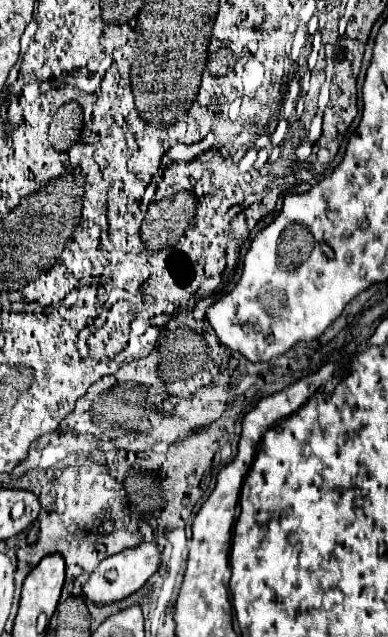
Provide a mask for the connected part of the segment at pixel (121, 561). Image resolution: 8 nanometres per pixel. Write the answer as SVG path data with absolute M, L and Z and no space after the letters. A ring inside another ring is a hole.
M143 542L137 548L123 550L119 554L107 556L105 560L99 562L99 566L89 574L87 582L81 586L83 596L89 602L95 602L99 606L127 598L129 594L133 594L135 590L139 590L147 582L147 578L151 574L155 574L159 570L159 556L161 556L161 552L159 552L159 548L157 548L155 542L151 542L151 544L149 542Z

